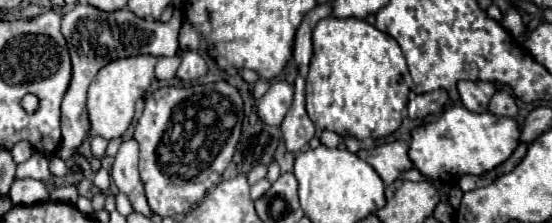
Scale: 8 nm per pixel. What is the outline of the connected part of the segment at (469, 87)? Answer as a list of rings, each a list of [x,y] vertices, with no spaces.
[[[465,80],[457,84],[457,88],[463,106],[471,112],[487,112],[491,96],[499,90],[499,86],[493,82],[465,82]]]

